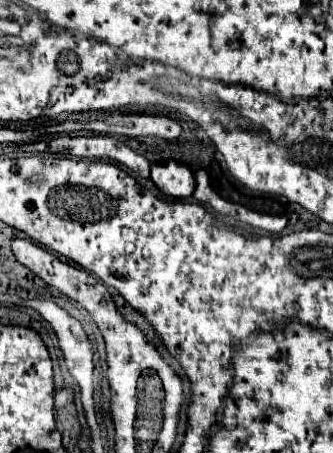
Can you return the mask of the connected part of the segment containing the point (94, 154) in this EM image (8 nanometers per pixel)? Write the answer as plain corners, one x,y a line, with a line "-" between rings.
76,136
70,140
68,146
70,154
76,158
90,158
90,160
112,160
122,164
142,178
150,178
150,162
130,150
124,142
112,136

